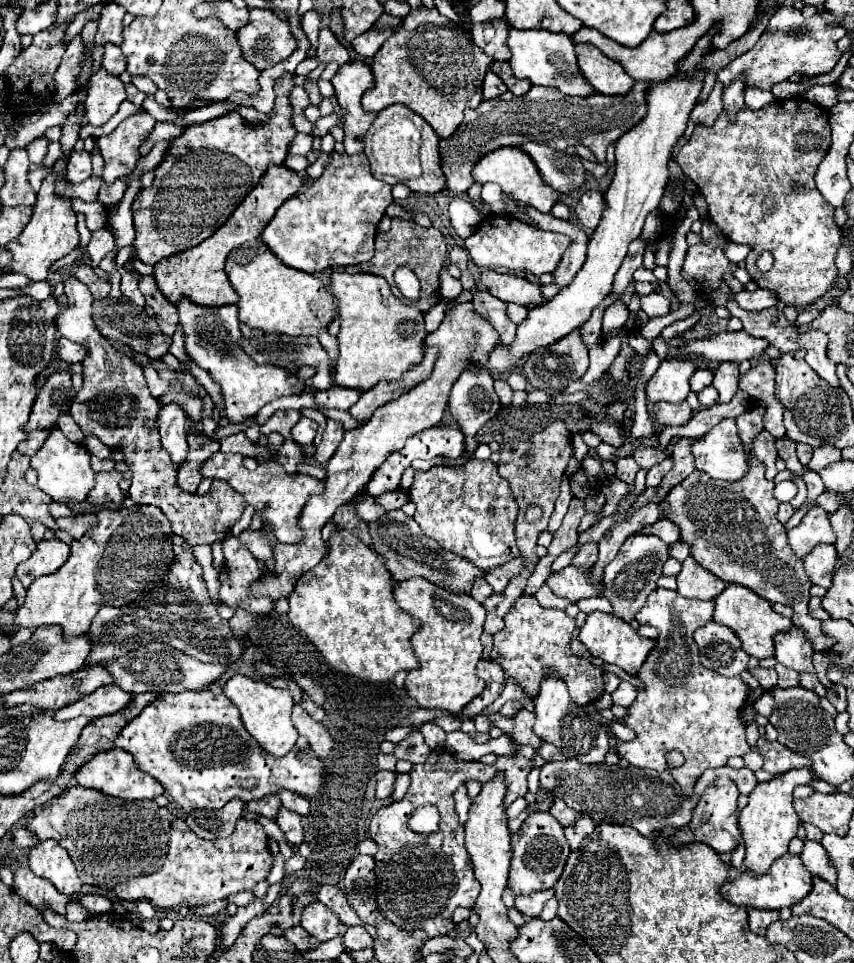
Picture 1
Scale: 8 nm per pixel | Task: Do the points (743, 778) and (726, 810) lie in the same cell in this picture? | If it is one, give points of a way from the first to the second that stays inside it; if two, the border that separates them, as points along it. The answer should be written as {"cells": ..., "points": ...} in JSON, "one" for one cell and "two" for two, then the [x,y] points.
{"cells":"two","points":[[689,826],[694,809],[698,801],[700,801],[702,793],[716,779],[720,779],[720,777],[730,778],[734,785],[736,785],[739,794]]}

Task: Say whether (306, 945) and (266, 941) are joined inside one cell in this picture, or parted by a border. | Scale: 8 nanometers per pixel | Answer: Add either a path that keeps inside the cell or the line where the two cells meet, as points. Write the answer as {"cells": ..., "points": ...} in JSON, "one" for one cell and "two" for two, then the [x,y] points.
{"cells":"two","points":[[284,936],[286,939],[288,939],[289,942],[293,943],[293,946],[296,946],[296,950]]}

